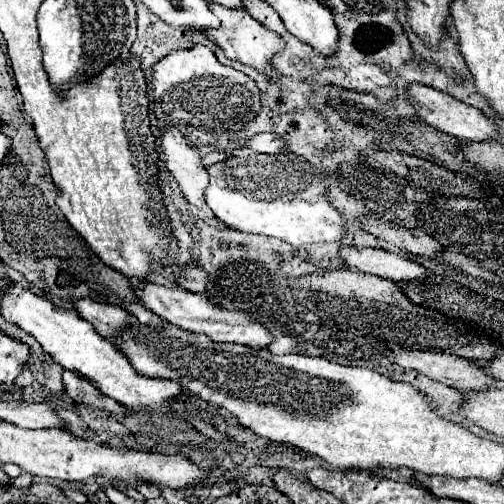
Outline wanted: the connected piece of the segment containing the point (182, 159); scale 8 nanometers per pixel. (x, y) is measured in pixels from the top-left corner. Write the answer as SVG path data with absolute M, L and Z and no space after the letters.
M172 127L162 133L160 149L164 153L162 159L178 181L184 197L196 205L204 217L212 217L212 209L208 209L204 201L204 189L208 187L208 165L202 163L198 149L192 147L178 129Z

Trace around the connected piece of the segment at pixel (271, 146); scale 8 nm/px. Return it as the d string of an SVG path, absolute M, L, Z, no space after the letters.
M262 133L262 135L254 135L248 141L248 147L258 153L280 153L280 151L286 151L288 141L284 141L276 133Z

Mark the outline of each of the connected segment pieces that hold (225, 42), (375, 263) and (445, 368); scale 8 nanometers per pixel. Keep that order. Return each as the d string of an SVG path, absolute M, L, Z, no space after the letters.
M208 3L208 5L214 11L214 15L222 21L222 25L218 29L208 29L206 35L224 49L226 57L240 61L248 67L254 67L258 73L266 75L272 83L276 83L278 73L276 73L276 67L272 65L272 57L276 53L280 53L280 49L284 49L284 41L280 41L280 35L272 33L270 29L266 29L264 25L260 25L256 19L252 19L248 13L244 13L240 9L228 9L218 3Z
M342 247L340 257L348 263L350 269L378 275L382 279L412 281L412 279L424 279L426 275L430 275L428 269L424 269L422 265L408 261L404 257L398 257L392 251L384 251L384 249Z
M398 351L394 353L394 363L404 369L416 369L434 381L446 383L460 391L472 389L494 389L498 387L492 377L484 377L470 359L432 353L432 351Z

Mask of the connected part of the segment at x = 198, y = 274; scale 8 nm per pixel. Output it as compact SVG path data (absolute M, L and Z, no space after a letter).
M188 267L178 279L174 279L180 287L192 291L192 293L206 293L208 289L208 273L198 267Z

